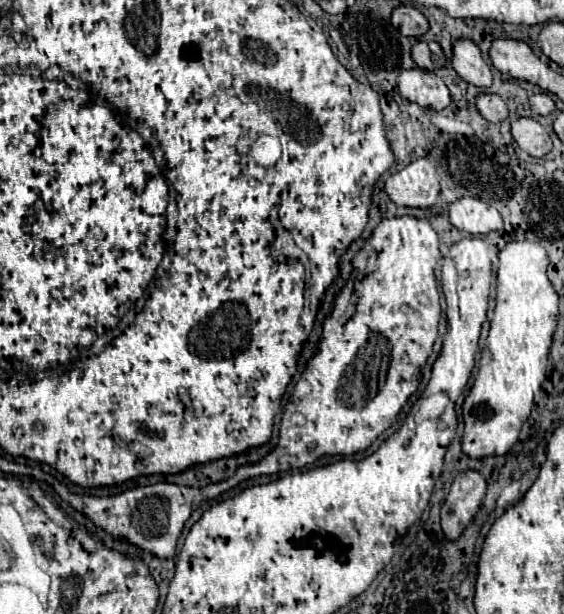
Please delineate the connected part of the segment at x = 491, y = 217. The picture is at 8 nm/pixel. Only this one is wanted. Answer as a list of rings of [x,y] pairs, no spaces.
[[[461,197],[455,203],[451,203],[449,219],[459,231],[471,235],[485,235],[503,227],[499,211],[477,197]]]

